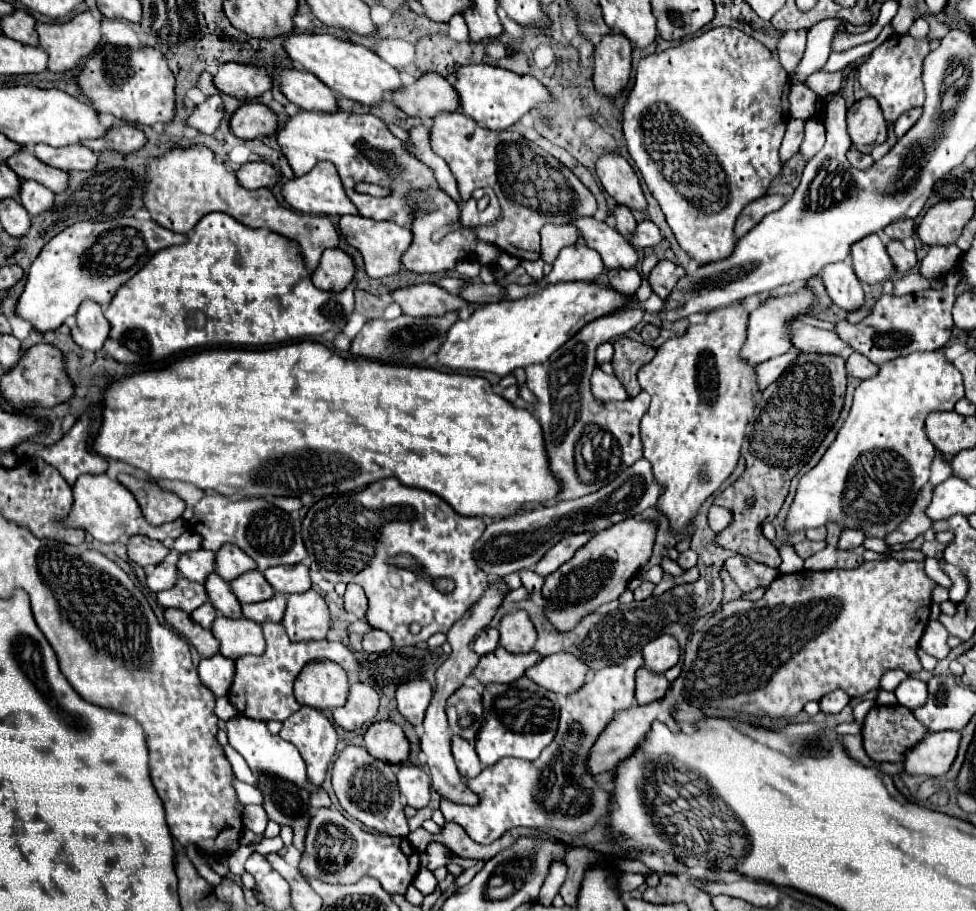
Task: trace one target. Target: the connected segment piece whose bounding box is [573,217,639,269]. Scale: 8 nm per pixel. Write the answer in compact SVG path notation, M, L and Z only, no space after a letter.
M579 217L573 223L587 241L587 245L601 255L605 269L633 269L637 265L639 255L633 245L605 221Z

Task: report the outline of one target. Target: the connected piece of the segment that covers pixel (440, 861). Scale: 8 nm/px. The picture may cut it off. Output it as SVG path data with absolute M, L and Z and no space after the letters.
M431 841L429 847L427 847L427 851L429 851L429 865L427 867L431 871L437 869L437 867L441 867L441 865L447 865L447 861L453 861L455 859L453 851L447 849L447 845L437 843L437 841Z

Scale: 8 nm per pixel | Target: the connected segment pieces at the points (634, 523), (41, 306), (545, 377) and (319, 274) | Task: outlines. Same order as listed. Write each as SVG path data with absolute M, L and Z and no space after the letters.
M625 519L609 529L595 533L577 553L565 561L557 571L545 577L541 589L545 597L545 615L559 631L569 631L579 625L583 617L593 613L603 603L619 599L627 591L629 581L647 565L655 543L655 523L645 519Z
M121 217L109 223L77 223L67 227L65 231L61 231L57 237L53 237L45 249L39 253L39 257L33 261L31 269L29 269L29 277L25 283L25 289L21 293L21 297L17 299L15 305L15 315L25 319L27 323L31 323L31 327L39 333L45 331L53 331L59 325L63 325L65 317L75 315L79 305L87 299L97 301L99 305L109 305L109 301L115 297L117 289L121 285L125 285L159 249L171 247L171 245L181 245L185 243L185 235L181 233L173 233L161 225L157 225L155 221L139 221L135 217Z
M643 278L637 291L639 300L633 297L621 311L591 321L581 331L577 331L565 345L561 345L561 349L557 349L549 357L549 361L529 365L525 369L527 387L537 397L535 409L539 411L539 421L543 427L551 469L563 481L563 491L559 493L559 497L547 501L545 505L589 495L607 485L609 481L613 481L619 473L623 473L637 459L643 457L643 447L639 441L639 421L643 413L649 409L649 395L641 391L637 397L631 397L625 403L599 403L593 399L589 391L589 377L597 365L597 345L611 341L613 337L625 335L643 319L645 304L652 294L651 290L648 280Z
M327 249L321 257L319 267L311 273L317 289L323 291L341 291L355 277L355 259L341 249Z

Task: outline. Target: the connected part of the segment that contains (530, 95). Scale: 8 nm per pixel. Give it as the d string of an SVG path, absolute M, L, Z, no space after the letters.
M465 65L457 71L455 89L461 99L465 115L473 117L481 127L501 131L519 123L519 119L529 113L533 107L553 103L551 91L531 75L517 75L513 71L495 67L495 65Z

